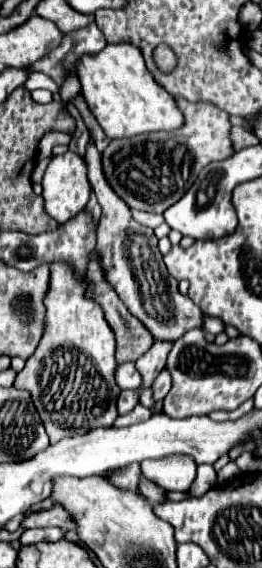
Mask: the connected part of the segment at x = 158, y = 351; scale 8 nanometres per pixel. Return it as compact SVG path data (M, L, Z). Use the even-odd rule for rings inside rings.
M155 342L153 346L151 346L151 350L143 356L143 358L139 358L135 362L136 369L139 373L143 374L143 384L141 384L141 388L151 388L151 382L157 378L157 374L165 368L165 364L167 364L167 356L169 356L169 352L171 352L171 342Z

